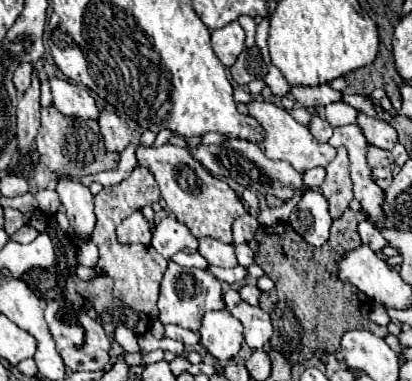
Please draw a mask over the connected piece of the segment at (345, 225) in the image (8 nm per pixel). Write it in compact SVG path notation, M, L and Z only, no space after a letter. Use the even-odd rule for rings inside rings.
M347 209L341 219L331 225L331 237L323 246L311 247L291 225L259 227L251 243L255 263L275 283L275 289L261 295L261 309L273 319L271 349L279 351L291 363L303 363L321 353L337 353L345 331L369 329L367 313L371 303L350 283L341 283L335 264L349 251L361 245L357 235L357 215ZM289 245L289 249L287 249ZM285 249L285 251L283 251ZM315 279L315 281L313 281Z

